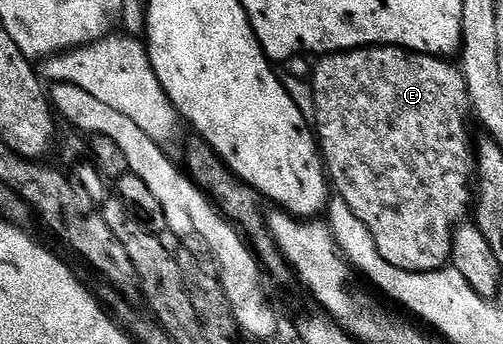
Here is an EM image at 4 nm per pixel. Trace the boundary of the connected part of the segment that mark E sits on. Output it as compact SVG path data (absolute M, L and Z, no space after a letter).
M389 44L334 50L319 60L322 61L318 65L315 63L312 68L314 89L312 127L333 191L335 188L342 195L341 203L345 208L352 210L352 214L356 214L356 218L360 218L360 222L368 226L368 234L372 234L376 250L380 250L380 258L384 258L384 262L392 262L392 266L409 272L432 272L435 268L443 267L450 258L450 236L454 232L454 225L459 223L465 217L462 215L465 212L467 215L472 208L472 140L470 144L470 132L466 129L466 119L468 121L471 119L472 109L461 67L454 65L453 68L449 59L440 56L412 52L401 46Z

